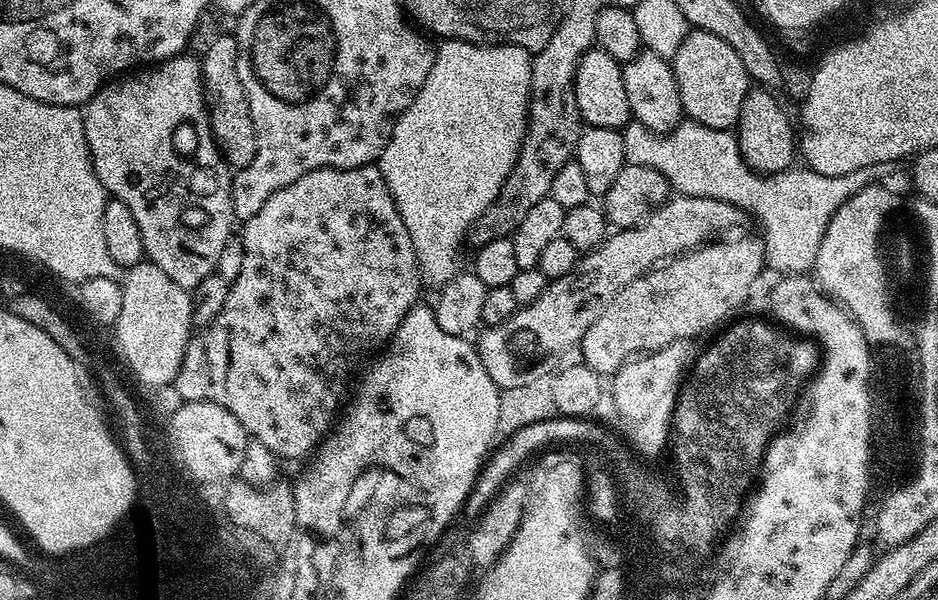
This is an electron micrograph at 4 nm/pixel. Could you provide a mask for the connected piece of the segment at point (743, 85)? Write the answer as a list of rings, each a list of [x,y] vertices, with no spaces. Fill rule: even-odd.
[[[689,31],[678,46],[678,54],[670,61],[678,86],[680,106],[687,119],[711,128],[735,129],[738,114],[742,110],[742,98],[750,87],[748,71],[742,66],[742,58],[722,38],[709,32]]]

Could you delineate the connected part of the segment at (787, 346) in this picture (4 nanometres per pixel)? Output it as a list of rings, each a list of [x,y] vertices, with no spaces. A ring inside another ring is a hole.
[[[740,320],[737,324],[731,324],[729,323],[719,333],[721,336],[701,356],[699,353],[695,357],[694,363],[685,375],[683,384],[680,385],[680,393],[676,399],[674,414],[672,415],[672,431],[670,433],[670,460],[672,464],[677,460],[757,460],[759,465],[763,465],[764,452],[768,448],[768,443],[789,423],[788,415],[791,414],[792,407],[796,404],[796,395],[799,394],[800,387],[807,380],[809,383],[810,377],[817,371],[818,348],[811,339],[793,334],[775,323],[772,323],[773,325],[767,324],[764,320]]]

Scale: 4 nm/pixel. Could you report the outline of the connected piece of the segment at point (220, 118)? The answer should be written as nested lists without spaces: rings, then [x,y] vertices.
[[[235,35],[220,36],[212,40],[200,61],[200,83],[204,90],[204,106],[208,114],[208,125],[216,139],[216,148],[224,157],[229,169],[239,170],[254,162],[258,142],[254,122],[250,118],[250,102],[246,102],[246,90],[242,90],[242,82],[238,78],[238,62],[236,55],[238,46]]]

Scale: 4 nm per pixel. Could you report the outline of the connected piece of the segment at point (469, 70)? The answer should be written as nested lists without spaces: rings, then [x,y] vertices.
[[[444,40],[436,48],[434,66],[430,66],[430,74],[426,74],[426,82],[422,82],[422,90],[406,106],[403,114],[396,119],[394,130],[390,134],[390,142],[386,142],[386,150],[382,150],[378,167],[390,194],[394,198],[394,206],[398,206],[398,214],[402,214],[402,222],[406,222],[406,231],[410,234],[410,242],[414,242],[414,254],[420,264],[420,283],[425,289],[439,290],[446,282],[455,278],[461,271],[460,247],[466,244],[466,237],[472,224],[494,202],[498,190],[502,190],[502,182],[510,174],[516,156],[520,153],[520,144],[524,140],[524,130],[528,126],[528,95],[530,94],[530,78],[532,77],[532,56],[524,48],[513,44],[471,44],[465,40]]]

